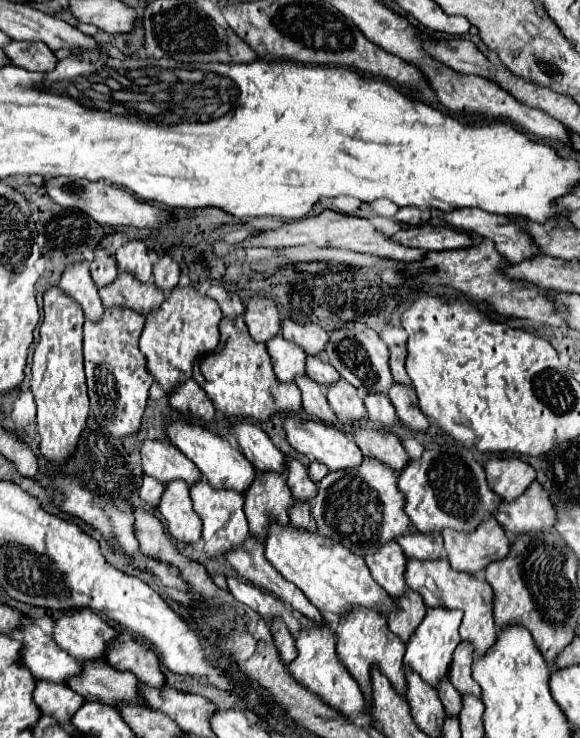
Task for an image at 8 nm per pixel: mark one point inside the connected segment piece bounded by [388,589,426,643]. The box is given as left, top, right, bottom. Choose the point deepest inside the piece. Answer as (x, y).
(404, 624)

